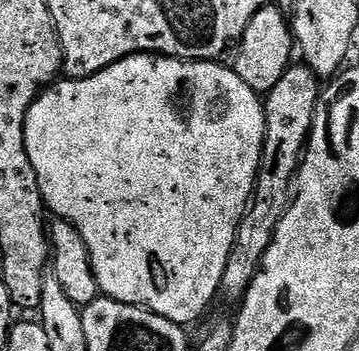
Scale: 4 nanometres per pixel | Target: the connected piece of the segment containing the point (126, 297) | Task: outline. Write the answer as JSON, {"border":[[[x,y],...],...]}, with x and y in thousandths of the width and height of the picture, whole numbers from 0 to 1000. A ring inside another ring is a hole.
{"border":[[[362,154],[357,165],[326,171],[304,194],[292,194],[245,222],[156,231],[109,271],[109,282],[89,296],[70,330],[70,422],[81,433],[81,467],[92,467],[92,490],[103,490],[103,524],[114,536],[120,584],[139,607],[142,598],[153,607],[150,618],[162,630],[203,638],[203,650],[214,650],[214,661],[226,661],[226,684],[237,684],[237,707],[248,707],[259,775],[270,786],[270,809],[279,829],[295,846],[329,860],[345,860],[362,872],[407,872],[412,883],[421,883],[437,900],[460,900],[460,912],[482,912],[496,929],[513,934],[529,932],[529,917],[549,915],[585,877],[588,858],[604,849],[610,838],[616,786],[627,786],[627,752],[638,752],[638,718],[649,707],[649,684],[660,672],[660,650],[671,638],[688,584],[699,578],[699,553],[710,541],[710,504],[727,467],[727,433],[733,430],[733,402],[738,399],[735,282],[713,268],[705,251],[694,251],[694,239],[682,239],[682,228],[671,228],[671,217],[660,217],[641,185],[610,185],[621,182],[613,182],[607,174],[535,177],[504,165],[460,165],[440,154]]]}

